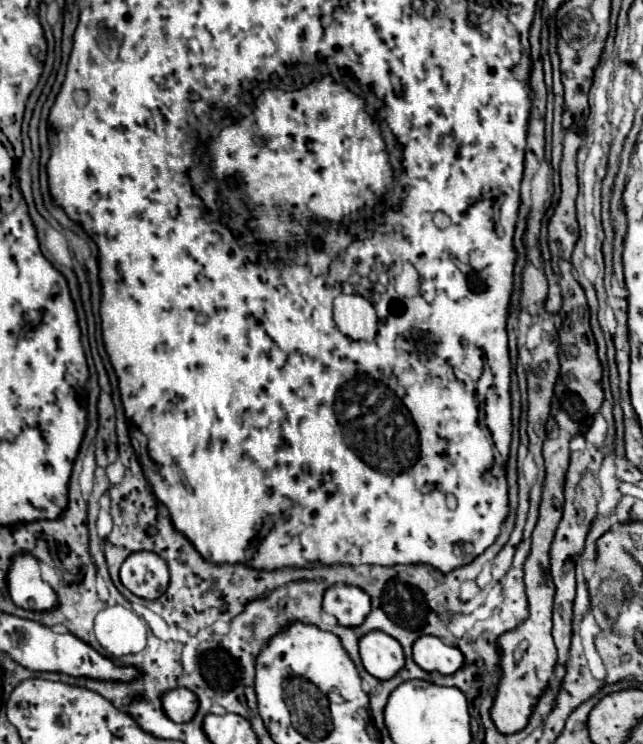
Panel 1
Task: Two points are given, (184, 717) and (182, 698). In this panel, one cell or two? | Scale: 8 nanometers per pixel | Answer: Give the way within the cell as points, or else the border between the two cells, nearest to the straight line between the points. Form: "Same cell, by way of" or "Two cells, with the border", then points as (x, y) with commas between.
Same cell, by way of (186, 708)

